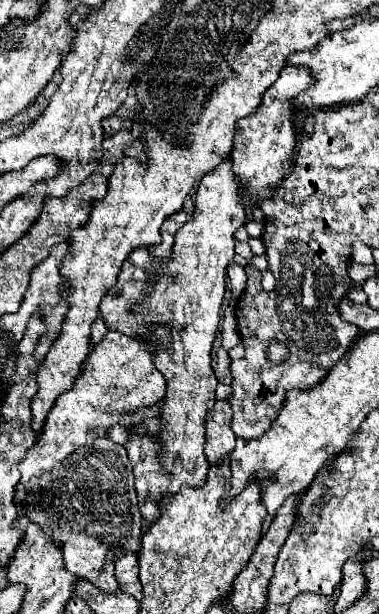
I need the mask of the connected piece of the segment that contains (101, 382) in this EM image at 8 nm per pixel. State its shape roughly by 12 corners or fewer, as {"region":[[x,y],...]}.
{"region":[[107,331],[19,463],[39,477],[151,407],[149,345]]}

